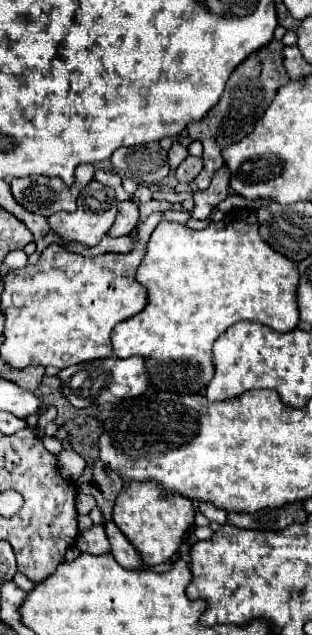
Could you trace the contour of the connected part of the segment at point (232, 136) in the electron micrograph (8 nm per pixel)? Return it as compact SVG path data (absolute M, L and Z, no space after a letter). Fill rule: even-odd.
M272 40L268 46L264 46L256 54L252 54L244 64L240 64L234 70L234 74L230 76L230 80L224 88L222 98L206 114L206 118L202 118L200 122L192 122L192 126L188 128L190 138L200 140L202 146L204 146L204 154L202 154L204 168L194 180L198 190L206 190L206 186L210 186L214 172L224 164L222 162L222 150L230 144L240 142L246 134L250 134L254 124L262 118L262 114L266 112L266 108L274 100L276 90L290 80L284 64L282 64L282 50L284 50L284 44L278 42L278 40Z

